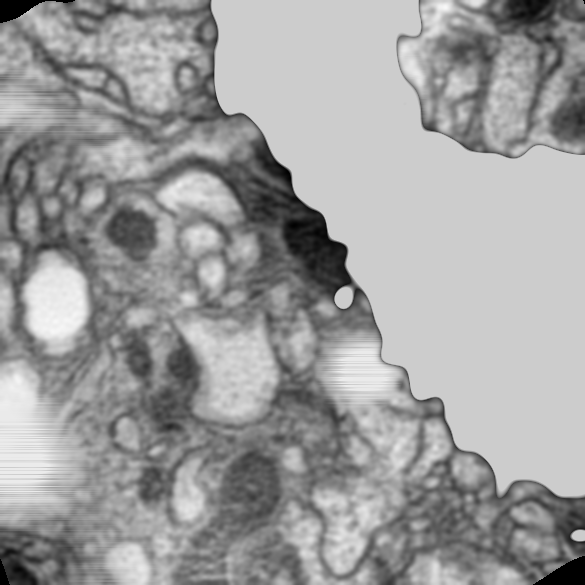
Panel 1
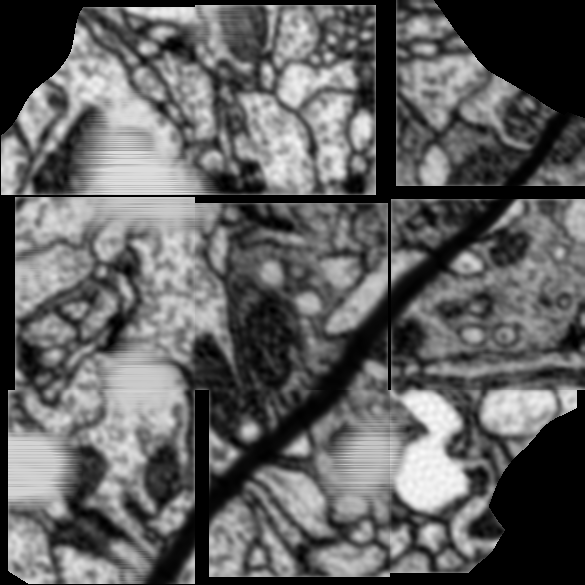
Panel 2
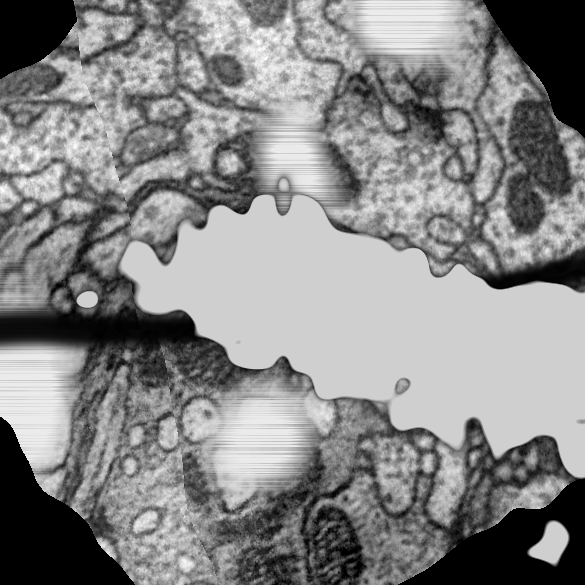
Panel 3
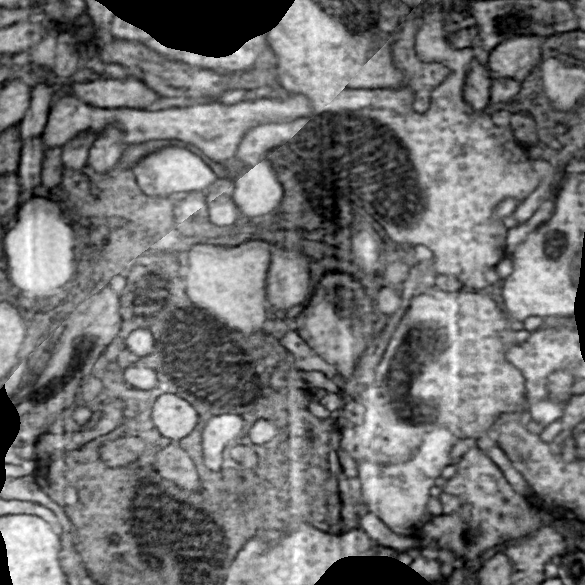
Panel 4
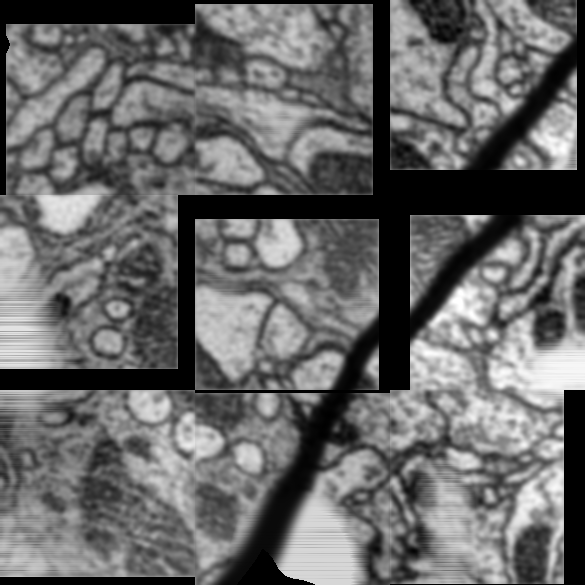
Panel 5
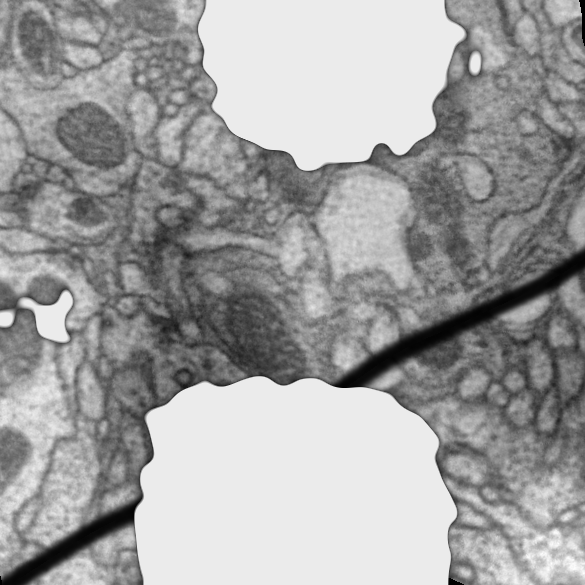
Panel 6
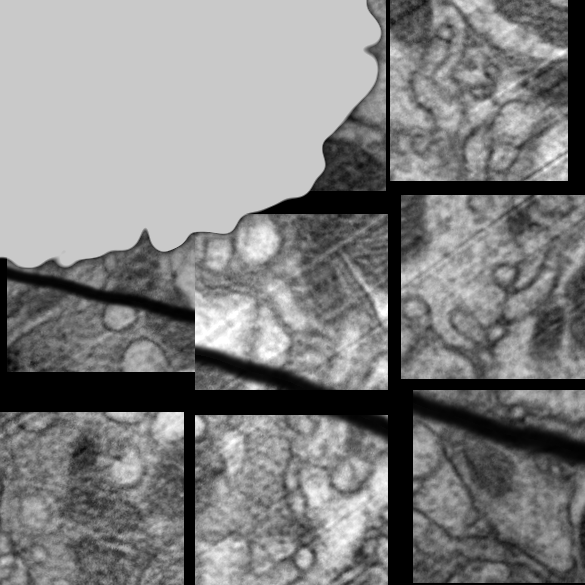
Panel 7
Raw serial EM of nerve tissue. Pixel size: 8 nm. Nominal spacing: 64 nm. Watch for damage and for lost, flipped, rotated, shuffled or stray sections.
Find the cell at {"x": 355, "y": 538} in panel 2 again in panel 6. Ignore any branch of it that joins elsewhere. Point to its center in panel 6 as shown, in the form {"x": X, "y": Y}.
{"x": 496, "y": 394}

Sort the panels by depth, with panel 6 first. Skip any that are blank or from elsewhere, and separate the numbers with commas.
6, 1, 2, 3, 7, 5, 4

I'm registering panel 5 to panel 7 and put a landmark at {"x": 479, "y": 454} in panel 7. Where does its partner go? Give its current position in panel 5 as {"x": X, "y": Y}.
{"x": 409, "y": 469}

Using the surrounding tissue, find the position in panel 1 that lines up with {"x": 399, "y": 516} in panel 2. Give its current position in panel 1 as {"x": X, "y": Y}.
{"x": 43, "y": 235}

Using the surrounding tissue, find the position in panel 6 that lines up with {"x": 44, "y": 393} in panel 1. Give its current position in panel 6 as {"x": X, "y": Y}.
{"x": 560, "y": 236}

